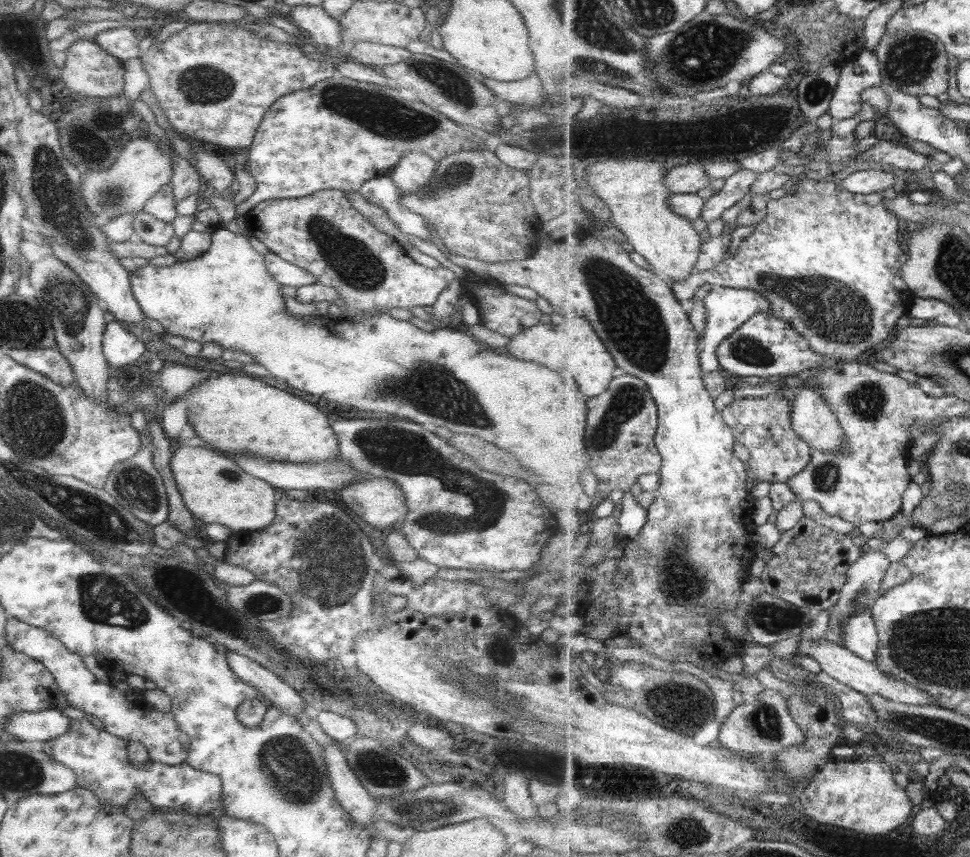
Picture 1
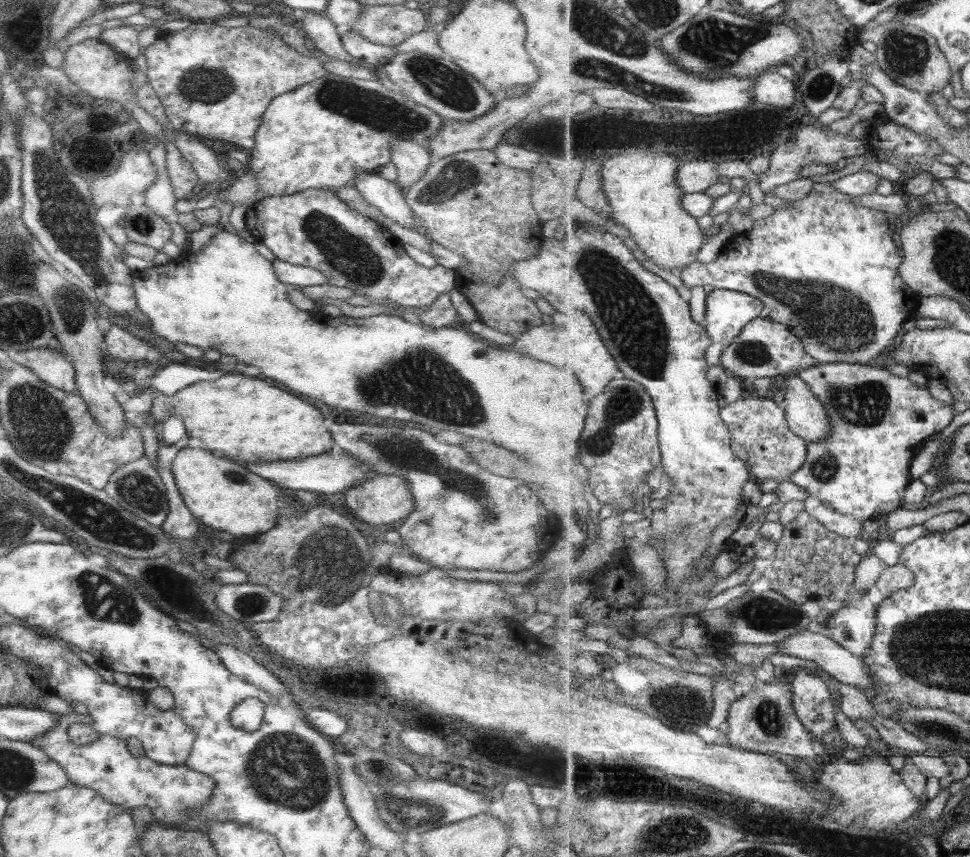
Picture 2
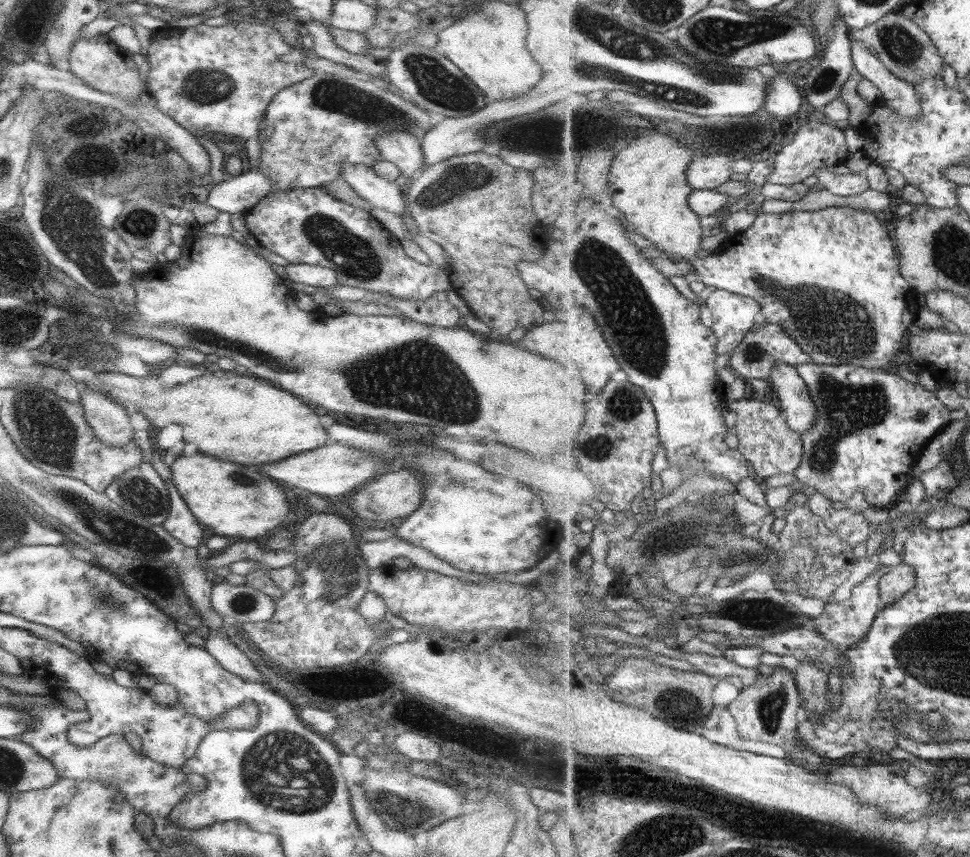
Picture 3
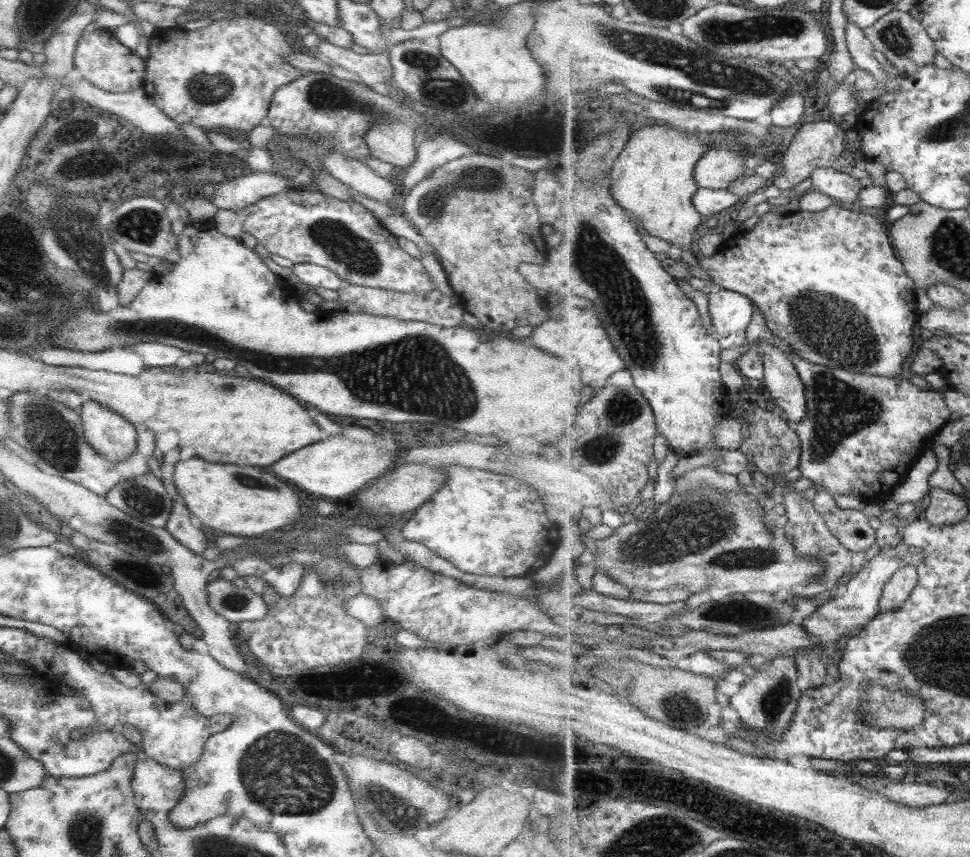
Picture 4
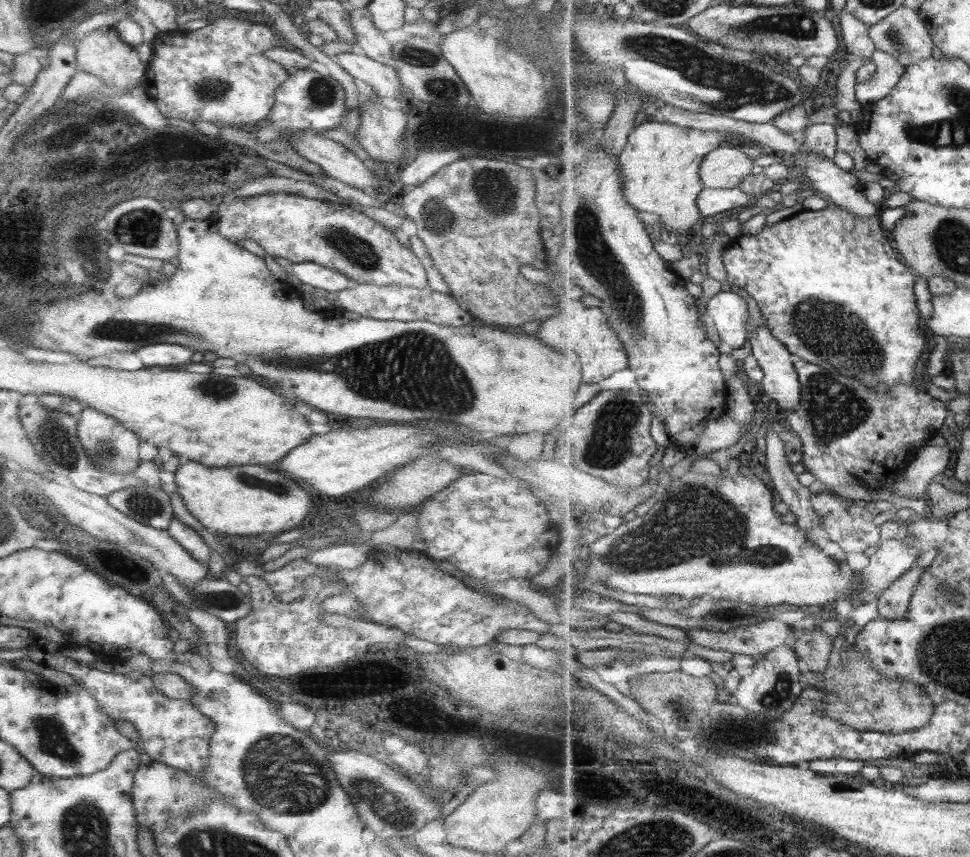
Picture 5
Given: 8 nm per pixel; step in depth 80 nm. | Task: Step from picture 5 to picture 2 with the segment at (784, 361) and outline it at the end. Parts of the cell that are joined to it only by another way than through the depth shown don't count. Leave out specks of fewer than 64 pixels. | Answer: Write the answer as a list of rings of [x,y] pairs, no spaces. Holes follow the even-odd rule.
[[[787,375],[782,404],[791,430],[808,443],[824,440],[832,432],[827,407],[800,375]]]

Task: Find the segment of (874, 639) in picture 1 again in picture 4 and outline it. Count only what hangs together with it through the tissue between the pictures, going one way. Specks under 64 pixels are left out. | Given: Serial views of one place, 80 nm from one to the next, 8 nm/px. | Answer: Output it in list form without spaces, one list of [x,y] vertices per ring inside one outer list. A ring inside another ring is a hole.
[[[892,548],[883,551],[883,553],[875,554],[867,562],[869,566],[851,577],[847,583],[847,591],[842,597],[836,596],[819,606],[816,612],[805,617],[801,623],[809,631],[809,634],[819,638],[829,650],[836,647],[836,643],[843,636],[849,636],[857,628],[862,630],[869,622],[872,622],[880,613],[880,597],[883,594],[885,584],[891,580],[896,570],[899,570],[903,564],[907,564],[907,562],[895,557]]]

